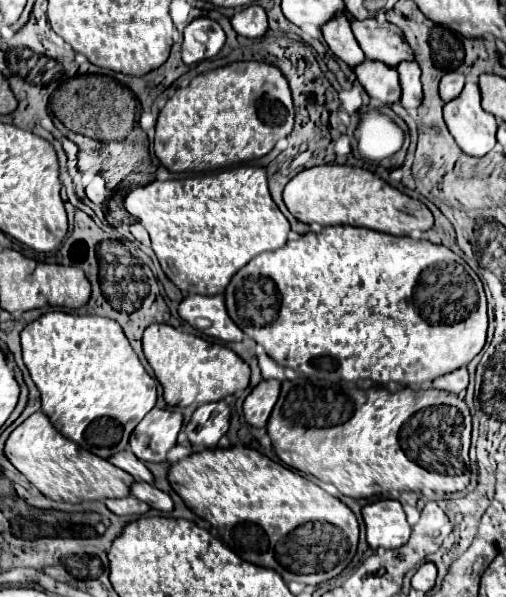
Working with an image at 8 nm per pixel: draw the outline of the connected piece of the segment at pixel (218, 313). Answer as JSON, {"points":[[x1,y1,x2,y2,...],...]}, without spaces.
{"points":[[189,295,181,301,179,315,207,337,215,337,225,343,243,339,243,331,227,315,223,295]]}

